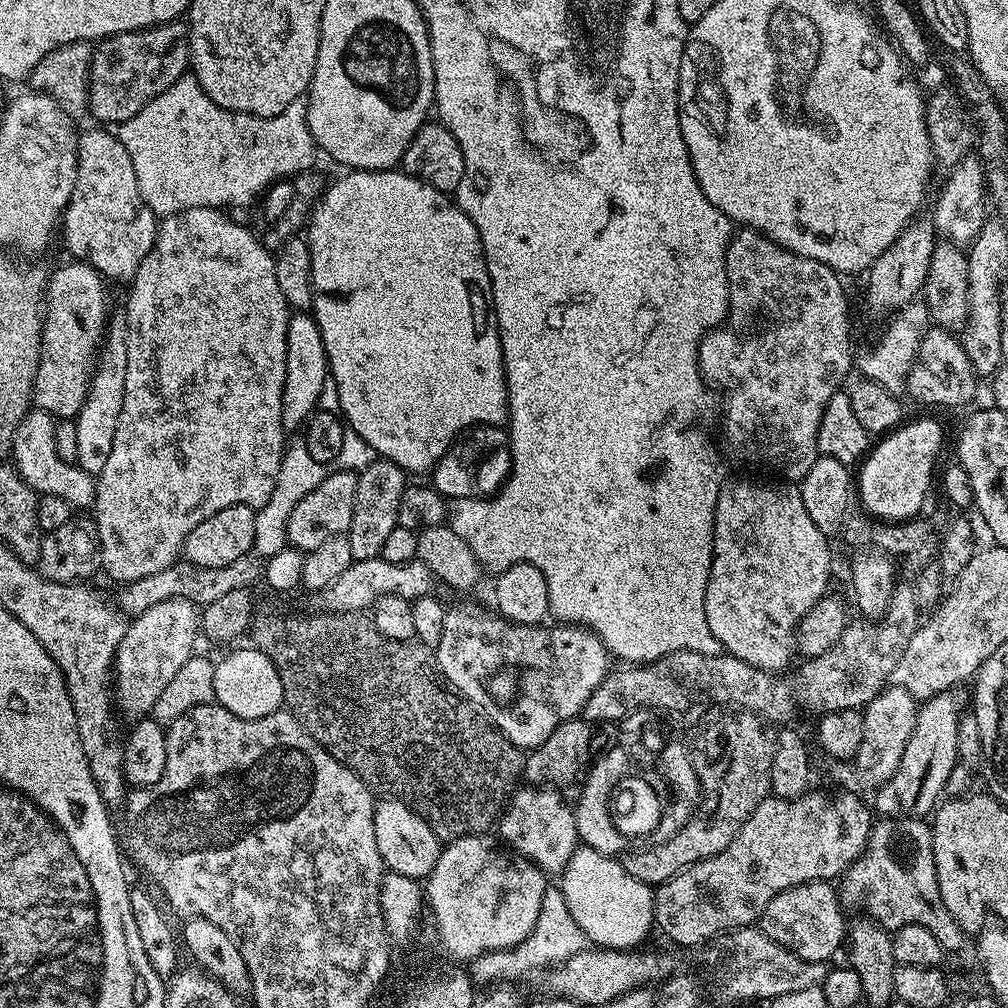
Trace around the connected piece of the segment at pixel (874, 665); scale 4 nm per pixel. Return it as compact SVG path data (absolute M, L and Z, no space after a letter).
M897 583L894 594L888 598L886 618L860 623L849 623L842 638L830 646L826 654L805 659L805 664L793 674L792 680L788 674L767 672L758 666L750 666L750 662L742 662L742 658L727 654L698 654L694 650L672 653L667 657L666 668L693 693L701 692L724 704L720 706L751 712L768 722L791 721L788 719L795 714L796 704L800 708L816 710L818 714L851 708L863 710L875 696L884 691L894 666L898 666L898 658L902 658L902 650L906 650L910 638L914 638L916 629L922 623L922 609L916 600L915 583Z

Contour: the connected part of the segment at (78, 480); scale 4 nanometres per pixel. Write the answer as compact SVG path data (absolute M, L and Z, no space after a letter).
M33 407L27 412L14 434L11 455L14 467L36 493L66 498L73 510L91 509L96 503L96 476L82 470L77 463L67 464L58 458L58 446L54 444L57 423L57 417L41 408Z

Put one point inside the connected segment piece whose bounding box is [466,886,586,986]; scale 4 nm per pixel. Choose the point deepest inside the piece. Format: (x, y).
(556, 937)

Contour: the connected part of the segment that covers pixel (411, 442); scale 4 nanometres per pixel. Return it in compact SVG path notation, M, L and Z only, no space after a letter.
M348 170L343 174L345 176L338 177L333 184L331 181L325 187L306 225L312 271L310 312L316 317L318 330L322 330L330 380L334 388L336 384L336 400L340 403L339 411L347 427L353 428L375 450L377 457L394 462L405 473L428 474L465 428L470 428L473 424L504 426L508 423L508 387L504 377L500 327L496 321L496 312L492 308L492 287L490 274L486 270L482 242L474 222L466 218L466 214L451 195L434 190L434 186L408 175L403 170Z

